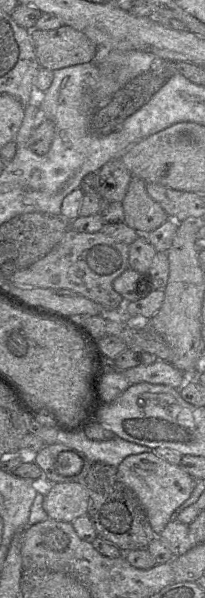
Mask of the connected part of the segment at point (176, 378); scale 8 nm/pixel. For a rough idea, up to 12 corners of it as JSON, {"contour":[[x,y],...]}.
{"contour":[[159,359],[123,373],[131,384],[180,389],[182,371]]}

